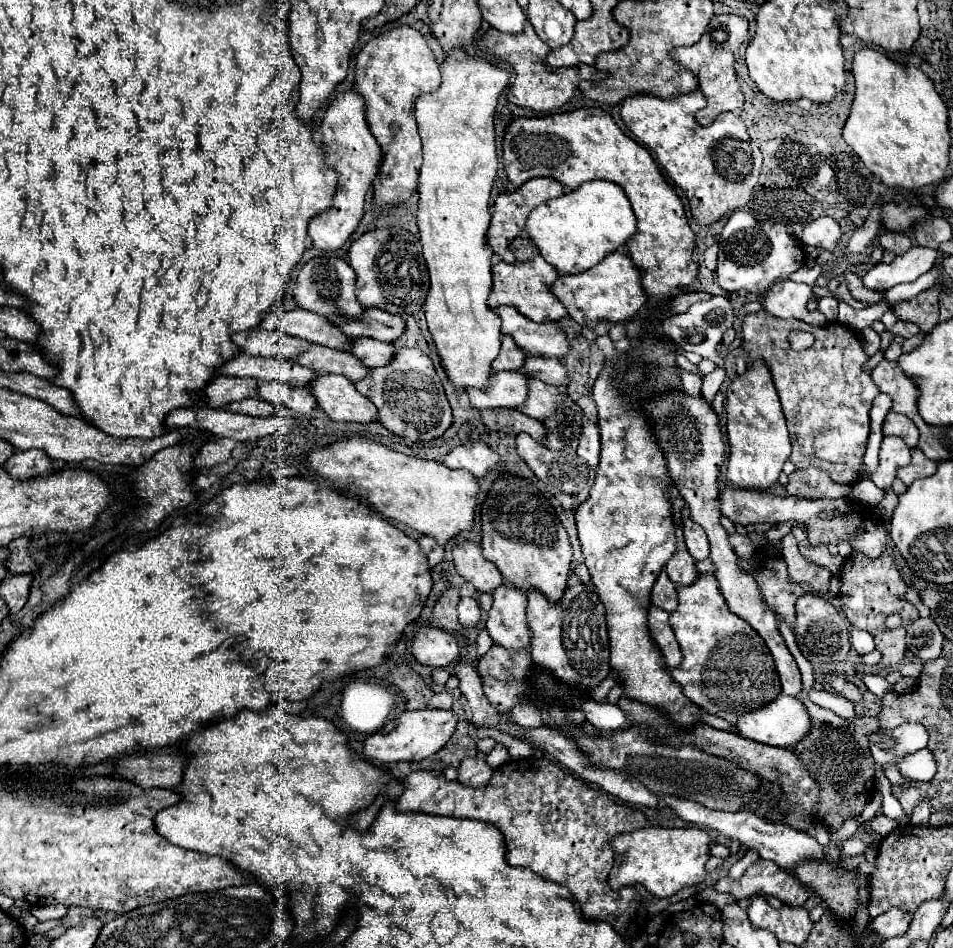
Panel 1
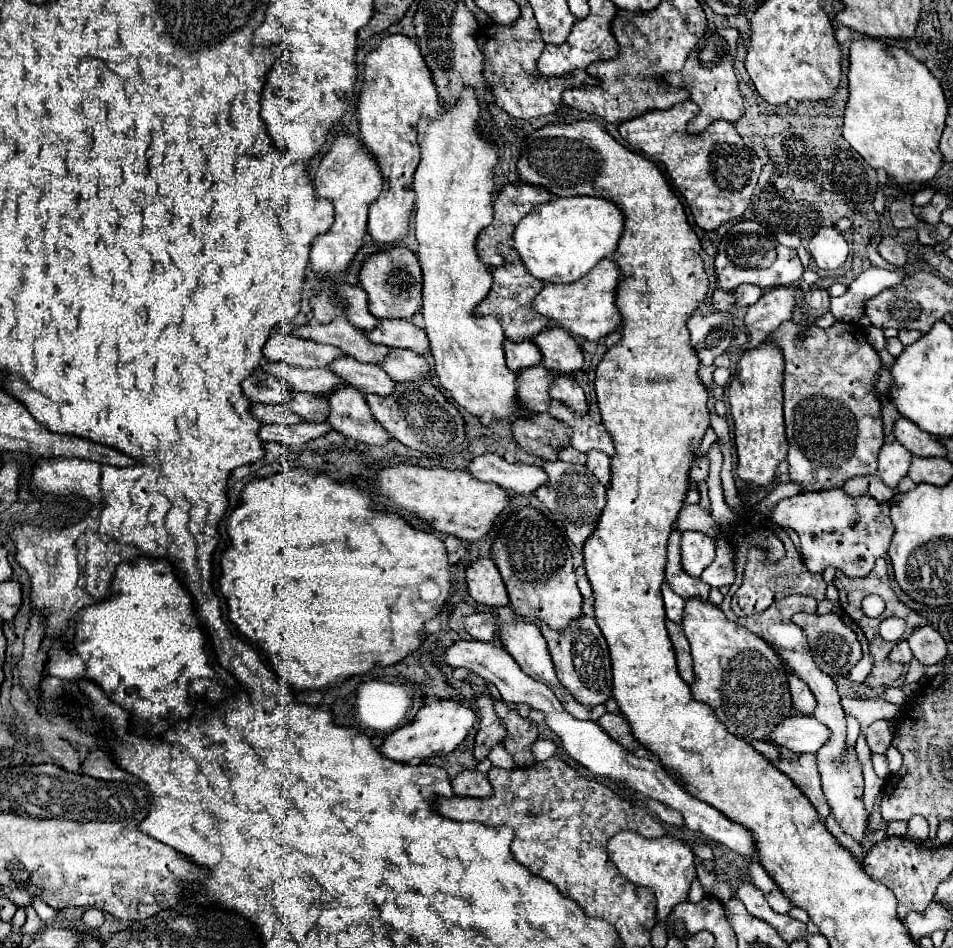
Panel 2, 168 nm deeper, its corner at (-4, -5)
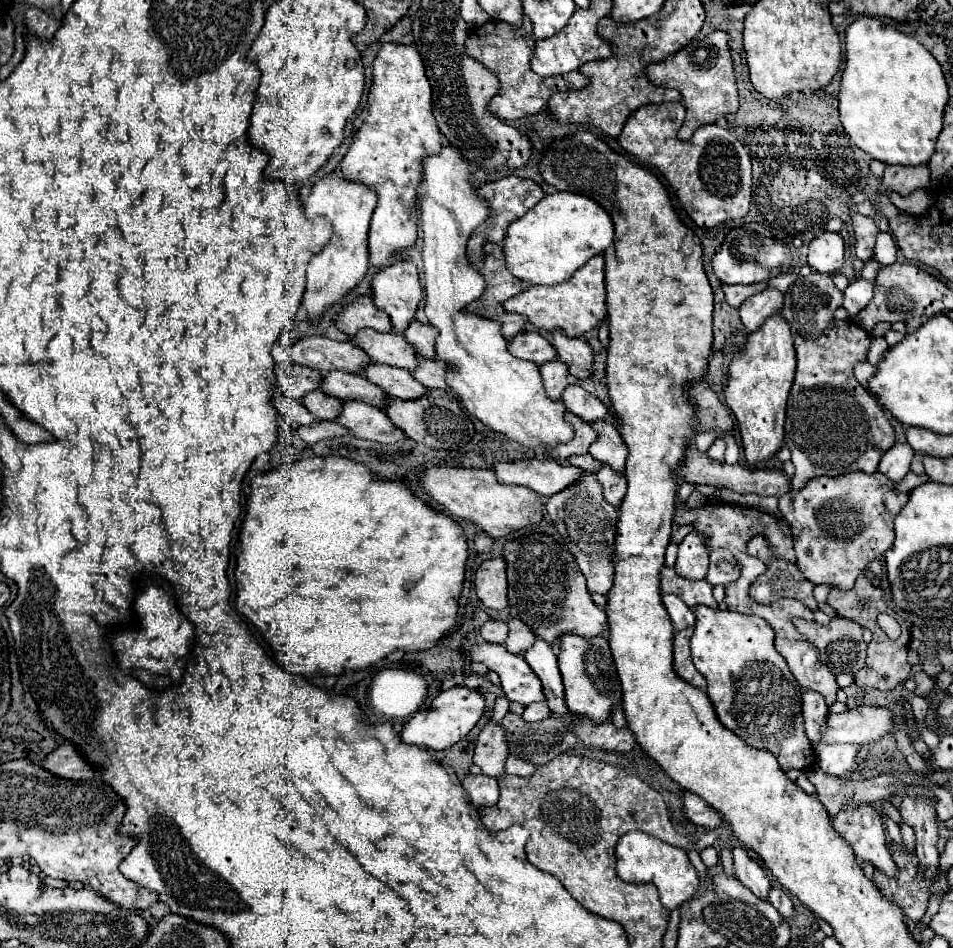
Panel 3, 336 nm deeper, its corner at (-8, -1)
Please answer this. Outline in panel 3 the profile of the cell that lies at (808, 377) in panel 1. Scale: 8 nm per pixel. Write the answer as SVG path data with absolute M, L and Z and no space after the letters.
M833 320L833 324L817 340L805 340L795 336L797 350L797 374L789 394L787 420L785 420L785 446L791 450L791 462L795 466L795 476L791 486L801 490L811 478L817 476L843 476L847 472L867 472L873 474L879 466L881 452L885 454L895 444L895 432L885 418L877 400L857 382L853 368L867 360L871 346L871 336L853 320Z

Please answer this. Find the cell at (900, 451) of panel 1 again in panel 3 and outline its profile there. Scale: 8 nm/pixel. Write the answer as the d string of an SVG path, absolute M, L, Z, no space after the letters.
M897 442L895 446L891 446L883 454L883 458L879 462L879 472L885 474L889 480L899 482L909 472L909 464L913 460L913 454L915 452L913 452L913 448L907 442L905 444Z

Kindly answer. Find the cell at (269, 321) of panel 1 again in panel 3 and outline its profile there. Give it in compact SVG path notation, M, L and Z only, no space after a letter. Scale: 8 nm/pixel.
M363 328L351 338L351 342L363 348L371 362L407 368L411 372L415 370L415 364L417 364L415 350L405 342L403 334L397 334L397 332L381 334L371 328Z

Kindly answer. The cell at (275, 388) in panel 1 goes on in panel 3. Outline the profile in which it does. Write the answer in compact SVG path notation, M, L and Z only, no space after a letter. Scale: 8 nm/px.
M319 390L309 392L303 398L303 406L317 418L317 420L335 420L341 412L341 400L327 396Z

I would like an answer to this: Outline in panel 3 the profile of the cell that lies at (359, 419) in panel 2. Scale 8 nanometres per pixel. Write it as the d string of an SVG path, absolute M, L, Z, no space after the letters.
M345 400L343 410L337 416L337 422L351 430L357 438L373 440L381 444L393 444L405 434L393 426L387 414L375 406L363 404L359 400Z

